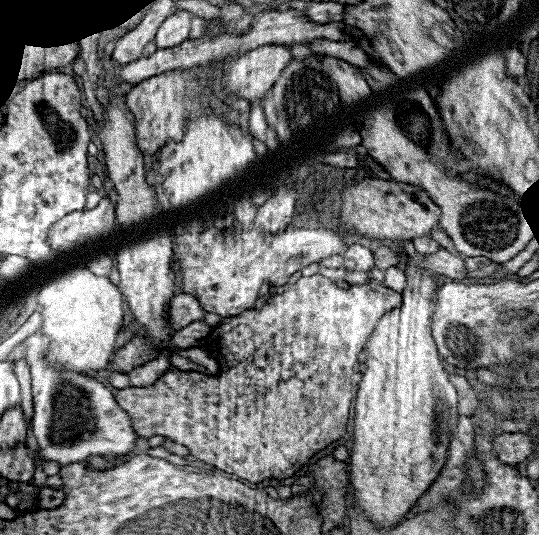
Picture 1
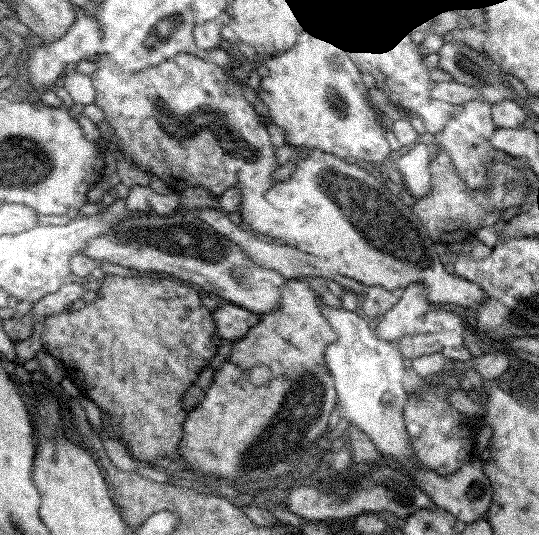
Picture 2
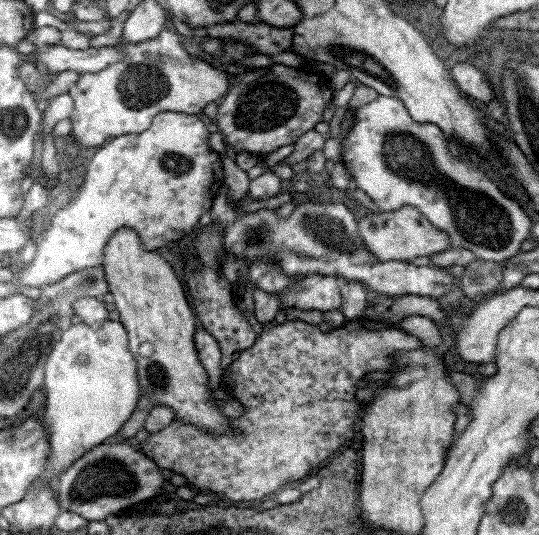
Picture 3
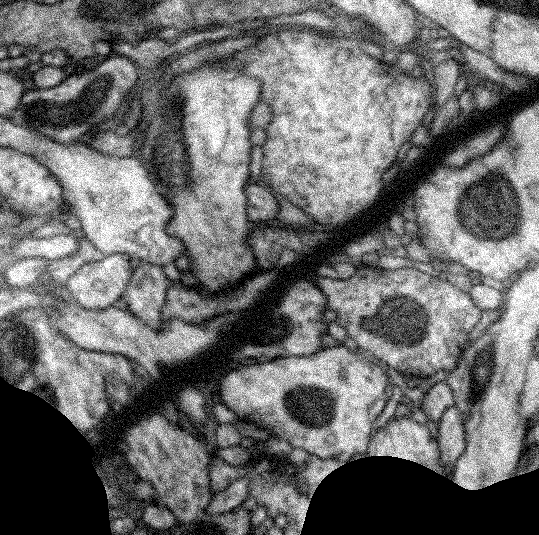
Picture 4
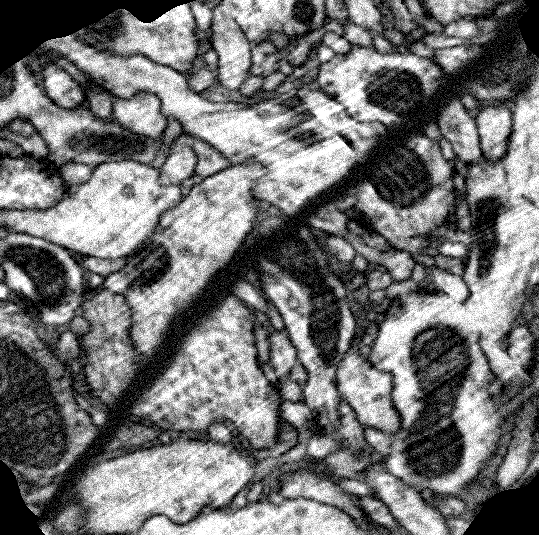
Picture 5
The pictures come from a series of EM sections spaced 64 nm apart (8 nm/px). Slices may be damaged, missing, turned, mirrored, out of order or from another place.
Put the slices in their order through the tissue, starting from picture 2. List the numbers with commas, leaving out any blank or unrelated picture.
2, 4, 5, 3, 1

